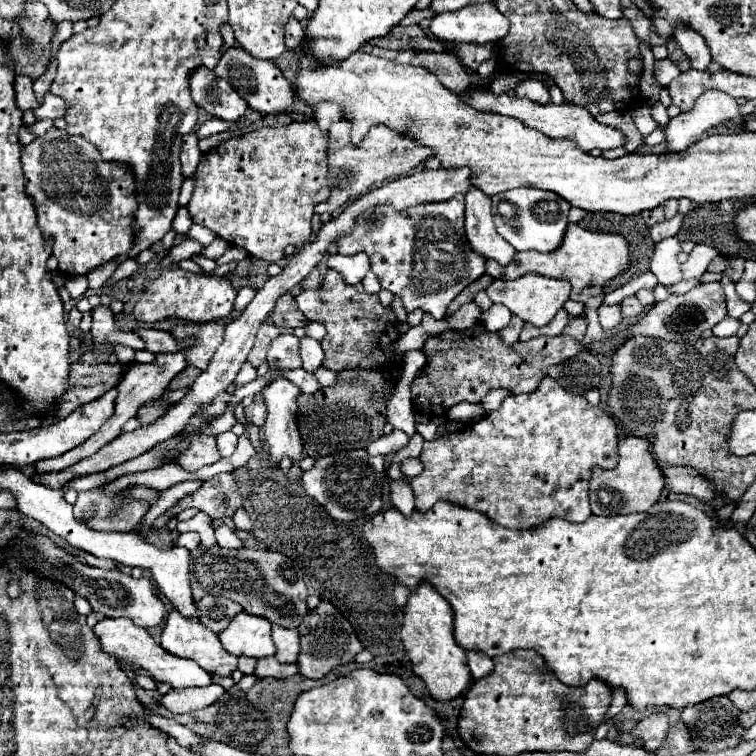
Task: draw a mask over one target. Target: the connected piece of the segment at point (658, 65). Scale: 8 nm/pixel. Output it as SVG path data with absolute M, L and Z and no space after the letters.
M664 58L664 60L656 60L656 62L654 62L654 74L660 78L662 86L666 88L674 78L678 78L680 68L678 68L676 62L672 62L670 58Z

